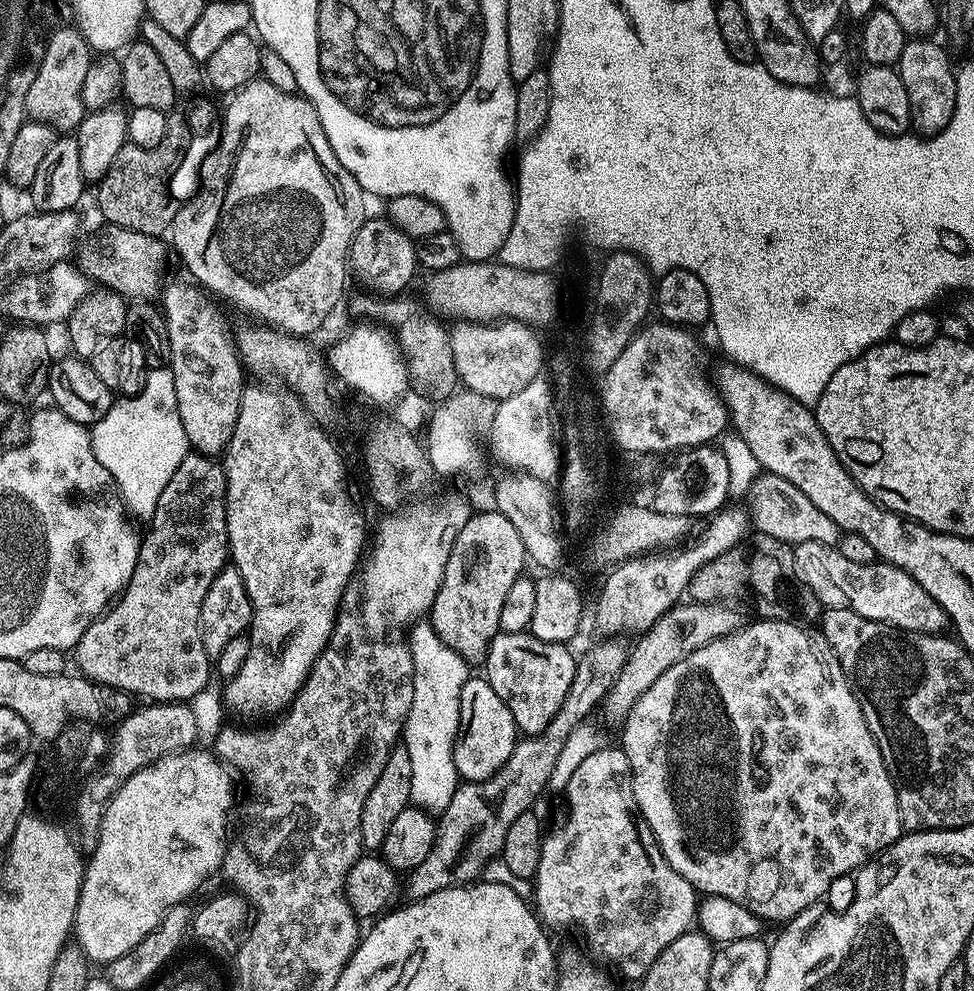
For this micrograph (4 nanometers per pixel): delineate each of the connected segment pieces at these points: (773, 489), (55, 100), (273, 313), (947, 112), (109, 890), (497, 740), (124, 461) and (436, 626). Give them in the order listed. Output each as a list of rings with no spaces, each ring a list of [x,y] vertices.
[[[761,471],[753,481],[746,497],[746,511],[756,532],[770,534],[770,538],[778,538],[787,544],[795,546],[802,542],[818,542],[836,546],[840,543],[842,529],[826,518],[826,514],[822,514],[822,510],[818,510],[818,506],[814,506],[802,490],[798,490],[798,486],[772,472]]]
[[[79,27],[60,28],[43,45],[41,65],[26,95],[26,112],[29,121],[55,128],[57,133],[68,134],[84,120],[86,109],[82,102],[82,82],[90,70],[94,53]]]
[[[257,78],[235,93],[231,100],[232,105],[229,106],[228,112],[226,108],[222,116],[218,150],[209,155],[202,168],[205,177],[212,176],[212,184],[201,187],[200,193],[204,196],[228,196],[228,204],[224,204],[224,220],[220,220],[220,232],[216,232],[216,240],[212,240],[212,248],[208,248],[208,264],[204,264],[204,272],[200,272],[199,283],[205,289],[210,288],[222,297],[254,312],[259,317],[257,318],[259,321],[283,332],[308,338],[311,337],[311,332],[318,331],[327,322],[328,315],[336,308],[336,303],[340,299],[342,299],[341,301],[345,299],[344,279],[350,276],[352,243],[366,219],[366,213],[364,213],[366,193],[358,186],[358,182],[350,174],[350,170],[346,170],[346,166],[342,166],[342,162],[338,162],[338,154],[334,154],[334,150],[326,138],[326,130],[322,130],[322,122],[318,118],[314,106],[305,96],[296,92],[278,90],[278,86],[270,86],[270,82]]]
[[[932,38],[909,39],[898,65],[902,86],[906,86],[906,98],[910,98],[912,128],[924,138],[938,135],[956,109],[956,72],[952,68],[952,60],[942,45],[928,39]]]
[[[200,746],[185,748],[182,752],[171,752],[169,756],[160,756],[150,766],[138,770],[128,781],[120,785],[120,789],[112,794],[111,800],[104,808],[104,817],[100,827],[100,837],[96,843],[96,848],[87,857],[84,869],[84,881],[80,887],[80,897],[76,907],[76,922],[74,925],[74,938],[82,946],[82,950],[88,955],[89,961],[93,965],[108,965],[114,958],[122,958],[138,942],[146,938],[160,925],[162,918],[170,909],[179,904],[185,903],[215,872],[219,873],[224,867],[224,854],[228,850],[230,843],[230,831],[228,832],[228,815],[232,812],[232,776],[226,764],[219,756],[211,751],[203,752]]]
[[[469,678],[462,686],[460,699],[460,729],[454,745],[454,766],[461,781],[485,780],[490,778],[510,758],[518,739],[514,714],[494,694],[494,686],[486,678]]]
[[[163,366],[151,369],[151,371],[145,375],[140,391],[135,394],[125,395],[123,398],[113,402],[110,410],[106,414],[106,418],[102,418],[98,423],[91,425],[90,431],[92,433],[92,449],[98,460],[102,462],[104,468],[111,474],[112,479],[115,480],[116,487],[120,489],[120,495],[127,504],[127,507],[131,509],[135,515],[137,512],[138,515],[144,516],[144,518],[150,518],[158,506],[158,498],[162,498],[162,490],[166,490],[166,486],[174,478],[174,470],[178,470],[178,462],[182,462],[182,458],[190,455],[190,445],[186,438],[186,430],[182,430],[182,418],[178,414],[178,398],[174,390],[174,374],[172,373],[171,367]]]
[[[480,510],[462,526],[450,558],[442,586],[432,603],[430,623],[438,638],[457,652],[470,666],[483,665],[488,658],[492,639],[500,631],[502,602],[510,586],[525,571],[526,553],[514,522],[495,510]]]

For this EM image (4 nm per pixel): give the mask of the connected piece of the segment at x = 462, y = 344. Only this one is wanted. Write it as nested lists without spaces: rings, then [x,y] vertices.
[[[516,320],[493,324],[463,321],[451,331],[451,352],[459,381],[472,392],[501,400],[539,379],[546,364],[546,351],[531,325]]]

